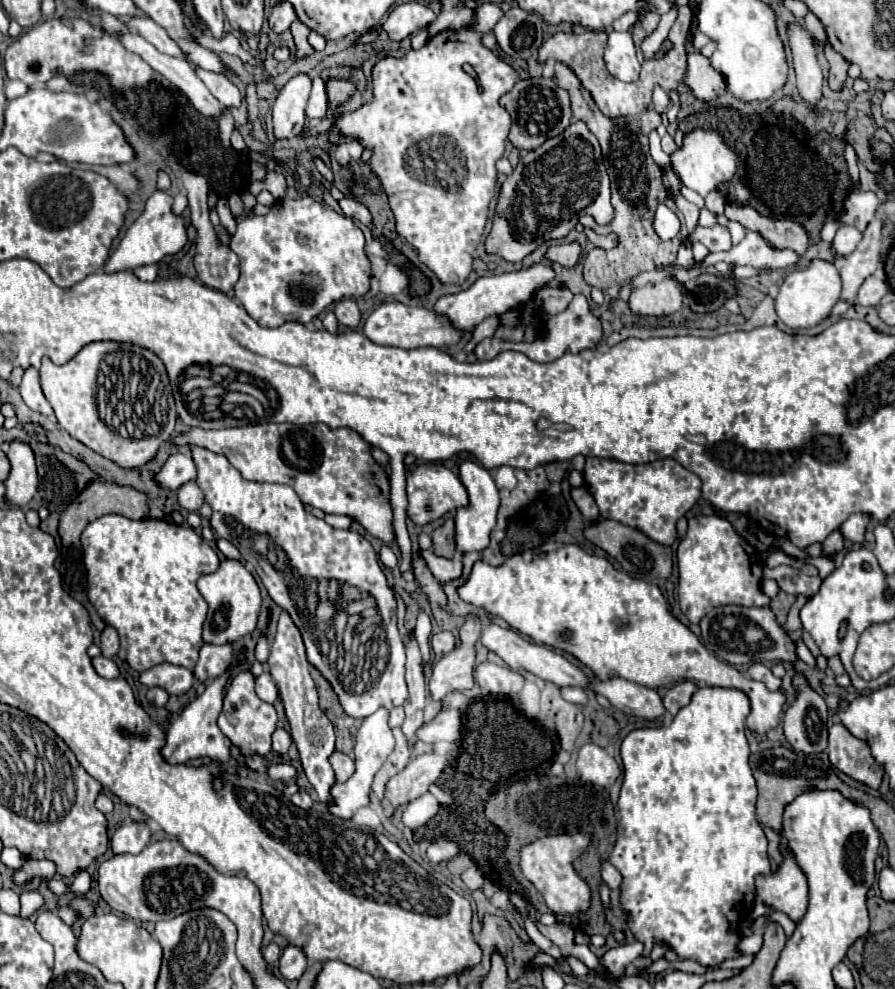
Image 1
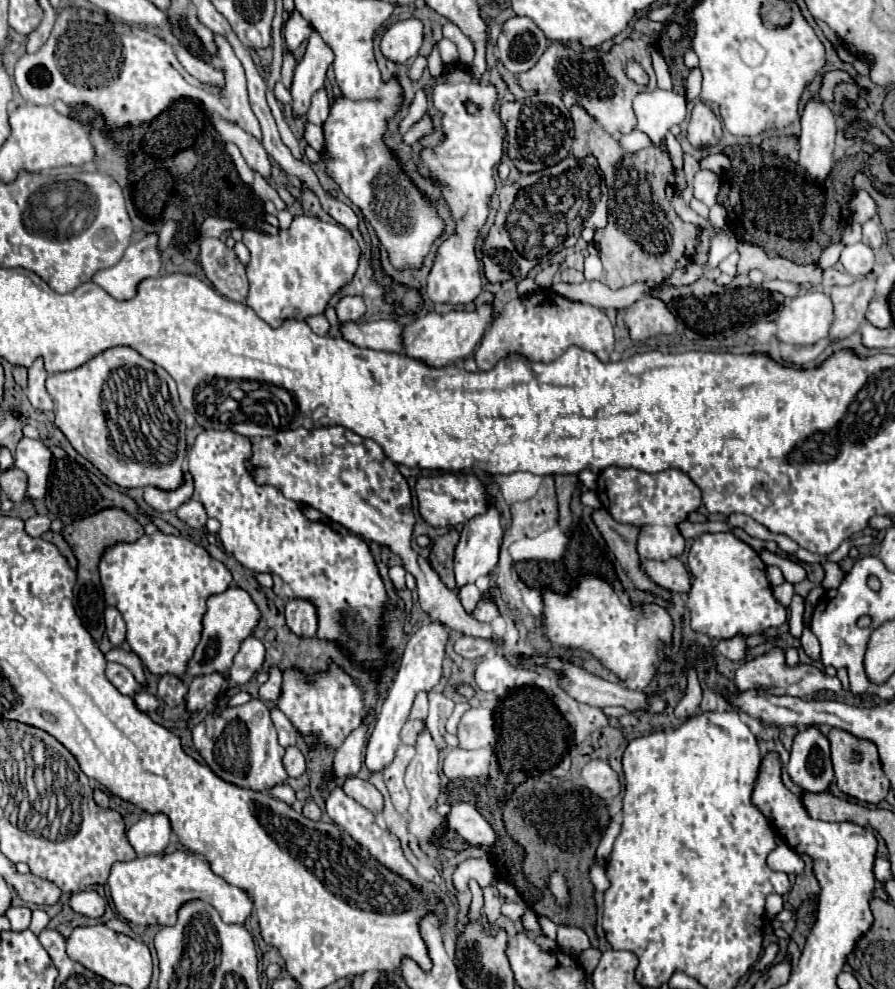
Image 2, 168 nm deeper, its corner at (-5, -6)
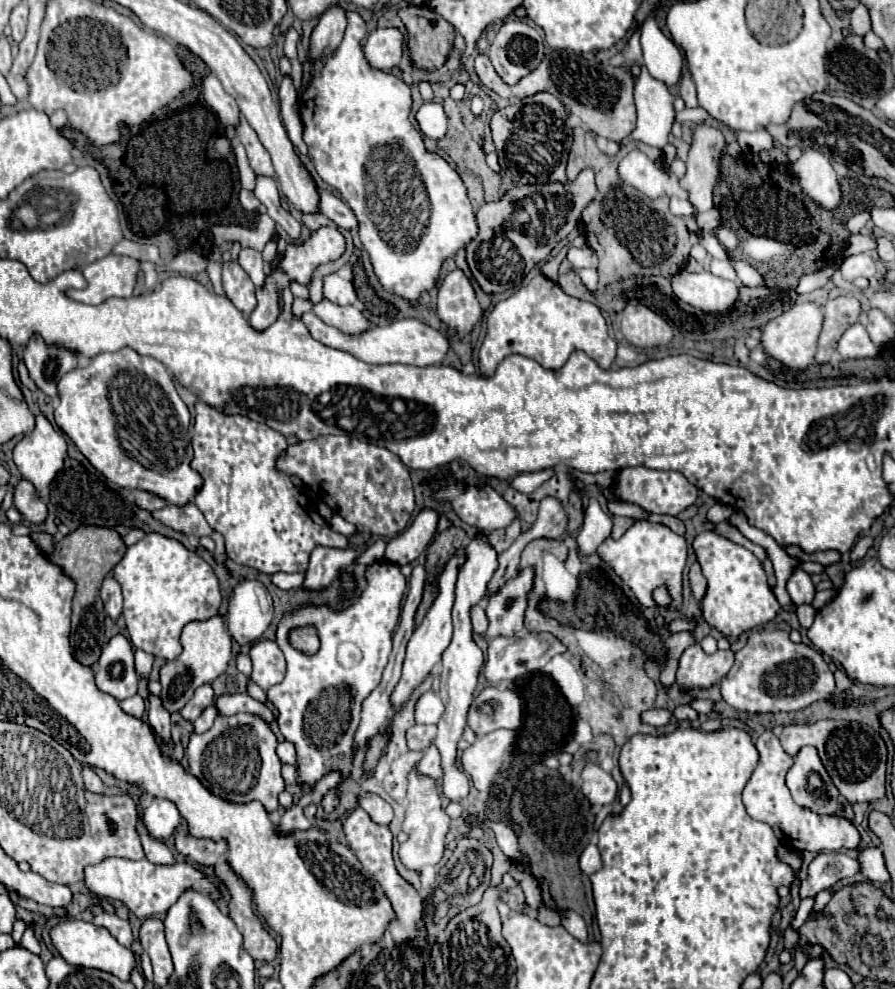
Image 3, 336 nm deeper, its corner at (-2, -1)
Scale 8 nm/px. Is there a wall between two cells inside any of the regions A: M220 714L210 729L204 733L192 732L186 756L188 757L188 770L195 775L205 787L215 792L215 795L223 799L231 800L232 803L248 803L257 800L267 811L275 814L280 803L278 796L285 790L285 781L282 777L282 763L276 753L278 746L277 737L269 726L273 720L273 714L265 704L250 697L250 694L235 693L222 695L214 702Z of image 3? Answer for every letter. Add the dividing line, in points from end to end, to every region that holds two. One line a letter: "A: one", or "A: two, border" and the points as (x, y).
A: two, border (219, 715), (246, 711), (259, 714), (268, 722)

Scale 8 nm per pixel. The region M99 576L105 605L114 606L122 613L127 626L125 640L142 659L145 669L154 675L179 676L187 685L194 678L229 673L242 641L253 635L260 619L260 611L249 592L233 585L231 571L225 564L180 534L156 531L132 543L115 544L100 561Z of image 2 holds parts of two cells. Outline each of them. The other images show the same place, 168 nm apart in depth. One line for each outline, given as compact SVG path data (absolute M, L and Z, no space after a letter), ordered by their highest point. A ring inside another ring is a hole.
M156 531L132 543L115 544L106 550L100 561L99 576L105 596L105 605L114 606L122 613L127 626L125 640L130 649L142 659L145 669L154 675L171 674L182 677L202 633L202 618L207 600L225 592L233 585L231 571L212 558L200 544L182 535L168 535Z
M230 585L225 592L216 594L207 600L207 610L202 618L202 633L194 654L190 658L181 680L189 685L194 678L208 674L229 673L233 658L238 653L242 641L253 635L260 619L260 611L249 592L236 585Z

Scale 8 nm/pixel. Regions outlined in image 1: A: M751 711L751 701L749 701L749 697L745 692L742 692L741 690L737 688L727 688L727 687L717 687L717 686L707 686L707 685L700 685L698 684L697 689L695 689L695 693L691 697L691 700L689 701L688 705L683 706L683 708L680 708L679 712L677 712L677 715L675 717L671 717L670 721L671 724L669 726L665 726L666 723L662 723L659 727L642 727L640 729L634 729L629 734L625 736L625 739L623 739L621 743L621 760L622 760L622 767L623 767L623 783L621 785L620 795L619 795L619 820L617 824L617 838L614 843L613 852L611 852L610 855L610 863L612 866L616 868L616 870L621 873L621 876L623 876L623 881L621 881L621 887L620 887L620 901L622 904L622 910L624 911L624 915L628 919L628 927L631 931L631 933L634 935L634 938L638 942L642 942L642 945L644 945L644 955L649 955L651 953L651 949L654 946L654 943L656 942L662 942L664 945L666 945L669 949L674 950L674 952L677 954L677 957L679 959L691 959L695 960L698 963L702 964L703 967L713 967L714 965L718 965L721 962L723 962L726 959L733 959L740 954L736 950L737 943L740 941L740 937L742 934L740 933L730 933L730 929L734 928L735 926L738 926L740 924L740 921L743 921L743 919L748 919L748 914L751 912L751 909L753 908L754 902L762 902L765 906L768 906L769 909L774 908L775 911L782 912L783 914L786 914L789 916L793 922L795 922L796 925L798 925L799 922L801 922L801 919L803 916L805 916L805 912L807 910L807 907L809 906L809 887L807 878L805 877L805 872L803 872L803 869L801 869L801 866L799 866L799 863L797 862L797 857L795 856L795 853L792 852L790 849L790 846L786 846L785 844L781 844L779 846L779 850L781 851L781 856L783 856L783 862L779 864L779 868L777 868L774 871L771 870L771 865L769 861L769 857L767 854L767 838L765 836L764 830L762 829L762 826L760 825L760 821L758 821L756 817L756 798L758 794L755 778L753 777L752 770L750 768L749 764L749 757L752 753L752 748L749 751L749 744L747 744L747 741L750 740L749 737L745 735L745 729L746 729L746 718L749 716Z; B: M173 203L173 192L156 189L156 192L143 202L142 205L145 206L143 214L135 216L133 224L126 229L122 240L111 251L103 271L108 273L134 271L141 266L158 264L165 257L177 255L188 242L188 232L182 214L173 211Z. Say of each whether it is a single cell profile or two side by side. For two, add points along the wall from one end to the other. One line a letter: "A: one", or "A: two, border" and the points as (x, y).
A: two, border (772, 871), (760, 873), (755, 878), (753, 882), (756, 900)
B: one

